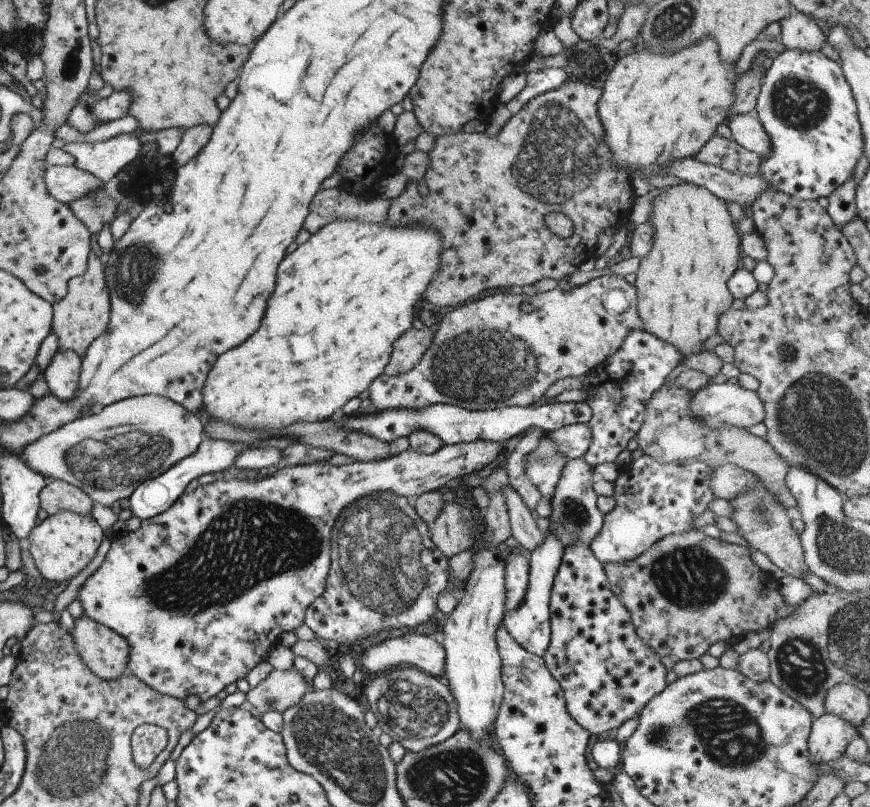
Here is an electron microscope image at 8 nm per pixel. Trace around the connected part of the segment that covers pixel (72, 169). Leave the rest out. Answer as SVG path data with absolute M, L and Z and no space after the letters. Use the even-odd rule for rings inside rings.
M74 165L71 166L50 166L43 172L42 177L44 188L47 194L51 196L54 200L59 203L69 203L70 201L75 201L84 195L87 195L90 191L99 190L100 193L103 192L103 183L99 181L95 176L90 173L82 172L78 170Z

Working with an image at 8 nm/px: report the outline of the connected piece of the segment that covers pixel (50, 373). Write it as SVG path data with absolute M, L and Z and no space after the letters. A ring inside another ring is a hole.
M59 351L43 372L49 393L61 401L71 401L78 392L81 360L72 351Z

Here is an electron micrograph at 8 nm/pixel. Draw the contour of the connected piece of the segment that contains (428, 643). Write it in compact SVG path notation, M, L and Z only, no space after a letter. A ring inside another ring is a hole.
M407 631L403 636L387 638L375 646L369 646L361 656L359 664L369 675L381 675L396 667L414 667L415 669L427 672L430 677L442 676L444 668L444 649L440 639L435 636L420 636Z

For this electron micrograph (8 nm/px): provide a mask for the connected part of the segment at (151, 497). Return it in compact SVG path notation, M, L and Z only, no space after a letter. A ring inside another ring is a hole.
M203 440L194 454L183 458L160 476L139 484L139 487L133 490L133 493L127 498L129 503L127 508L131 511L131 515L137 517L140 521L163 513L173 502L178 501L179 496L184 492L191 480L207 473L217 473L228 469L244 449L250 448L236 443L229 443L228 441Z

